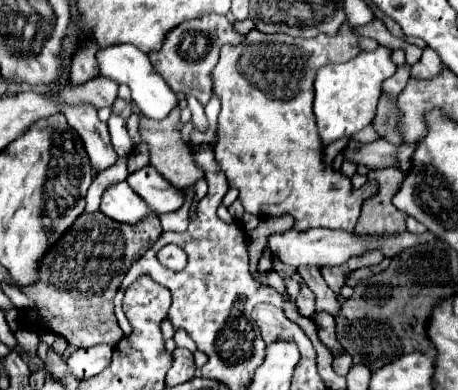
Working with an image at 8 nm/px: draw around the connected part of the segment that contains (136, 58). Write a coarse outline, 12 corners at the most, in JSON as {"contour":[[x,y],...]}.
{"contour":[[132,44],[96,54],[100,74],[128,84],[138,110],[166,118],[178,98]]}

